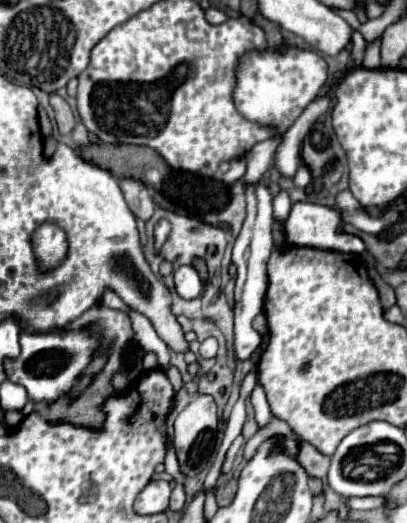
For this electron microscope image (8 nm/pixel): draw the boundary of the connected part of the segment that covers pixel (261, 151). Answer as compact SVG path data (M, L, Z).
M283 134L255 144L255 146L249 150L249 154L247 154L247 172L245 172L243 178L239 178L235 184L245 186L245 184L255 184L255 182L259 182L259 180L263 178L263 174L269 170L269 166L273 164L281 140L283 140Z

